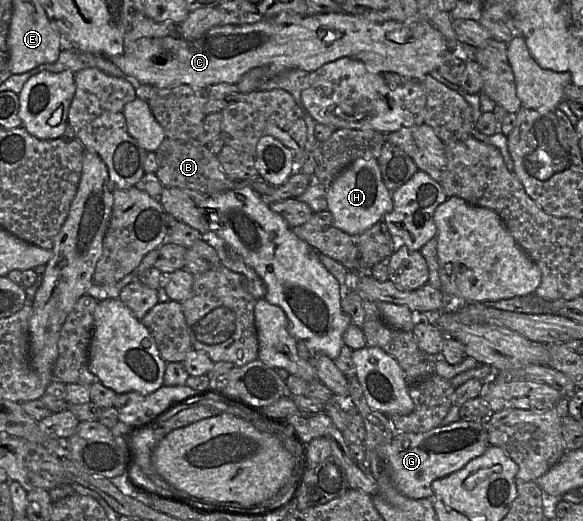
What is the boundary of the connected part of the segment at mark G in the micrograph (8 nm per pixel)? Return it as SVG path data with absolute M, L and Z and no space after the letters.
M485 419L474 422L460 420L425 432L397 432L385 446L383 460L400 493L408 498L424 499L433 496L434 480L462 469L471 460L482 455L489 445Z

